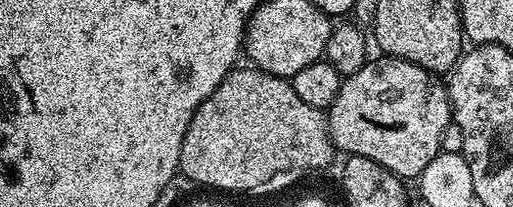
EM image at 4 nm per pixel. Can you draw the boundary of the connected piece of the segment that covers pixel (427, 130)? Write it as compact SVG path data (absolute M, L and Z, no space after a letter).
M377 56L370 59L358 71L347 74L340 82L340 90L334 103L326 111L328 133L333 146L344 155L365 156L401 179L419 178L426 165L442 150L444 132L453 124L452 101L448 97L447 84L437 74L423 69L406 59Z

